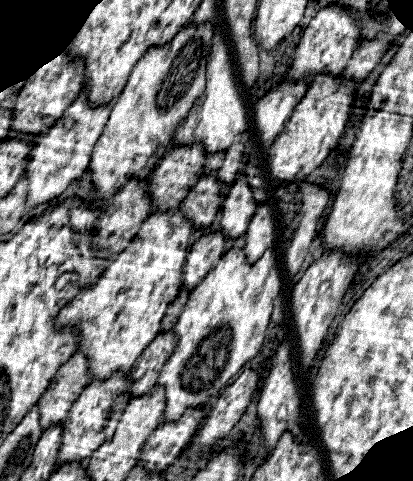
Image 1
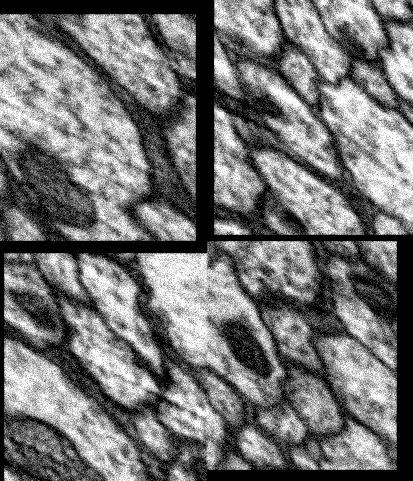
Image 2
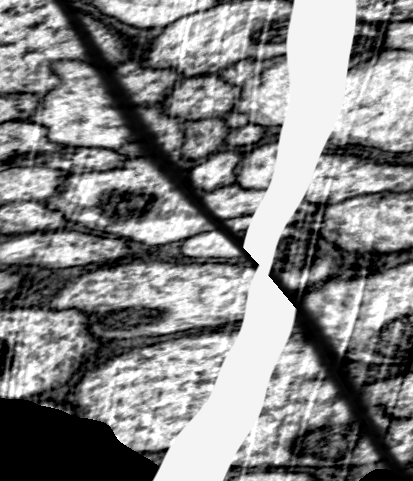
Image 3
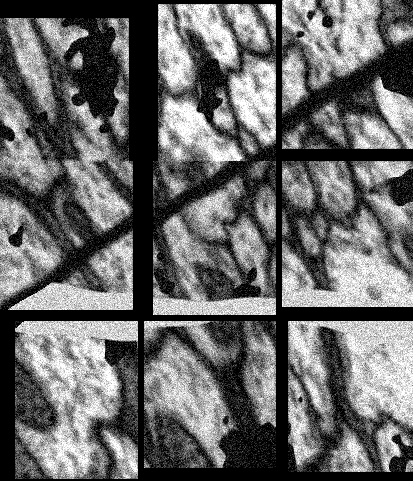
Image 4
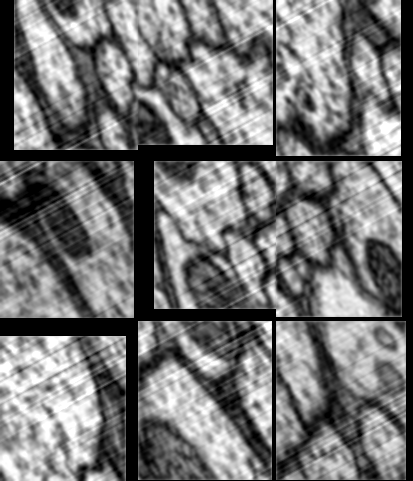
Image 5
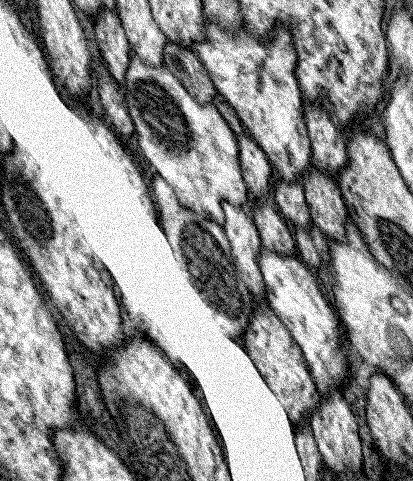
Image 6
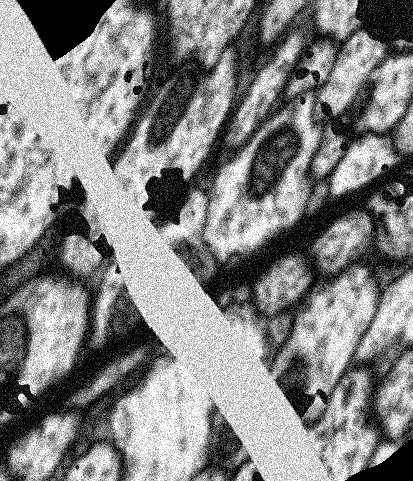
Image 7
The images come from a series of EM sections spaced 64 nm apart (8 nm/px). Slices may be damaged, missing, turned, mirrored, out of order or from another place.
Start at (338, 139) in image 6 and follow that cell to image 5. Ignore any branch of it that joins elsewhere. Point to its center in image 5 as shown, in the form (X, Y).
(311, 175)

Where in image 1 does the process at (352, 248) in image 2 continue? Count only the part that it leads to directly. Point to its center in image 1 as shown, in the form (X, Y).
(7, 213)

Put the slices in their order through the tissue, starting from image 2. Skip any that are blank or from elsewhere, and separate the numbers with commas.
2, 4, 3, 7, 1, 5, 6

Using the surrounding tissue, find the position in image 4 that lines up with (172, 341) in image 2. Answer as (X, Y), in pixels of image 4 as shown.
(346, 388)

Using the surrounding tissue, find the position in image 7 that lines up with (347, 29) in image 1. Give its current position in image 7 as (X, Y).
(11, 460)

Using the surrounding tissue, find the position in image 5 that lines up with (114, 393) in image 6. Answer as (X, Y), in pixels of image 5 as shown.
(144, 419)

